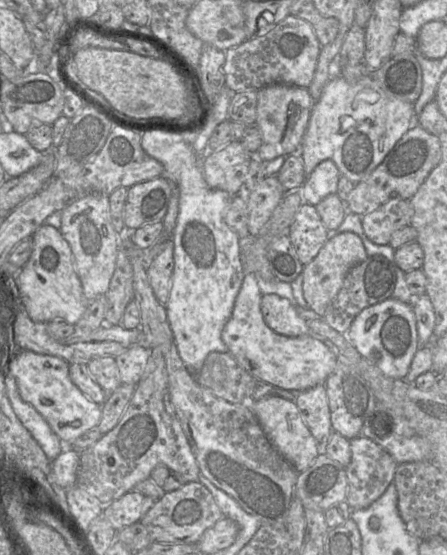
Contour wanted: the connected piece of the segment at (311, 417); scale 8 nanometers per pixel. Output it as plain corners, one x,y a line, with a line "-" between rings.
325,384
297,392
294,402
311,434
322,446
333,432

